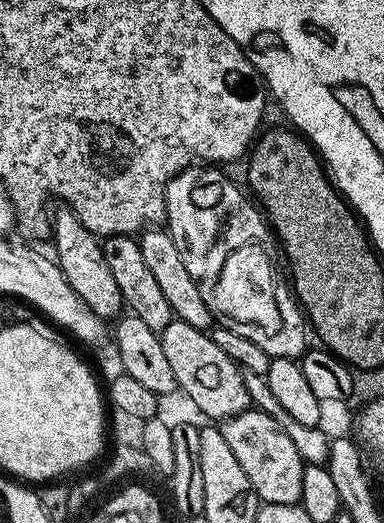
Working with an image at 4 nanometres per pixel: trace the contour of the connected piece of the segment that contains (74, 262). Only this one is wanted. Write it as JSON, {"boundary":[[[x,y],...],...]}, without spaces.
{"boundary":[[[64,206],[61,212],[51,217],[50,240],[56,243],[54,259],[59,264],[70,290],[95,316],[99,316],[105,322],[112,322],[125,311],[126,305],[122,298],[122,290],[118,290],[118,281],[110,266],[106,266],[104,257],[104,245],[89,228],[82,226],[82,222],[75,216],[72,209]]]}

